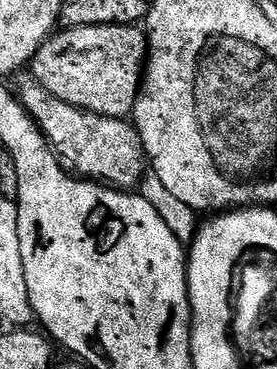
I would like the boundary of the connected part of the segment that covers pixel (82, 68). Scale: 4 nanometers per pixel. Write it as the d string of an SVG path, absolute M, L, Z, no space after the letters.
M140 25L74 26L58 29L42 43L33 56L31 77L43 88L47 88L51 96L72 106L78 106L80 110L89 110L100 118L128 119L137 102L146 61L147 34Z

